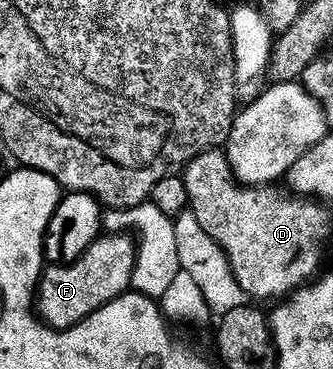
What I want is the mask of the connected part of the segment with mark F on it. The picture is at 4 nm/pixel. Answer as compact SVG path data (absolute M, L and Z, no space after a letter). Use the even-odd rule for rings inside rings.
M102 232L99 233L88 248L76 259L65 264L50 264L42 271L42 278L38 281L36 291L36 313L45 325L53 330L66 330L75 326L80 320L84 320L92 312L96 312L104 304L108 304L113 298L118 298L131 289L130 277L134 271L134 252L136 242L126 232Z

